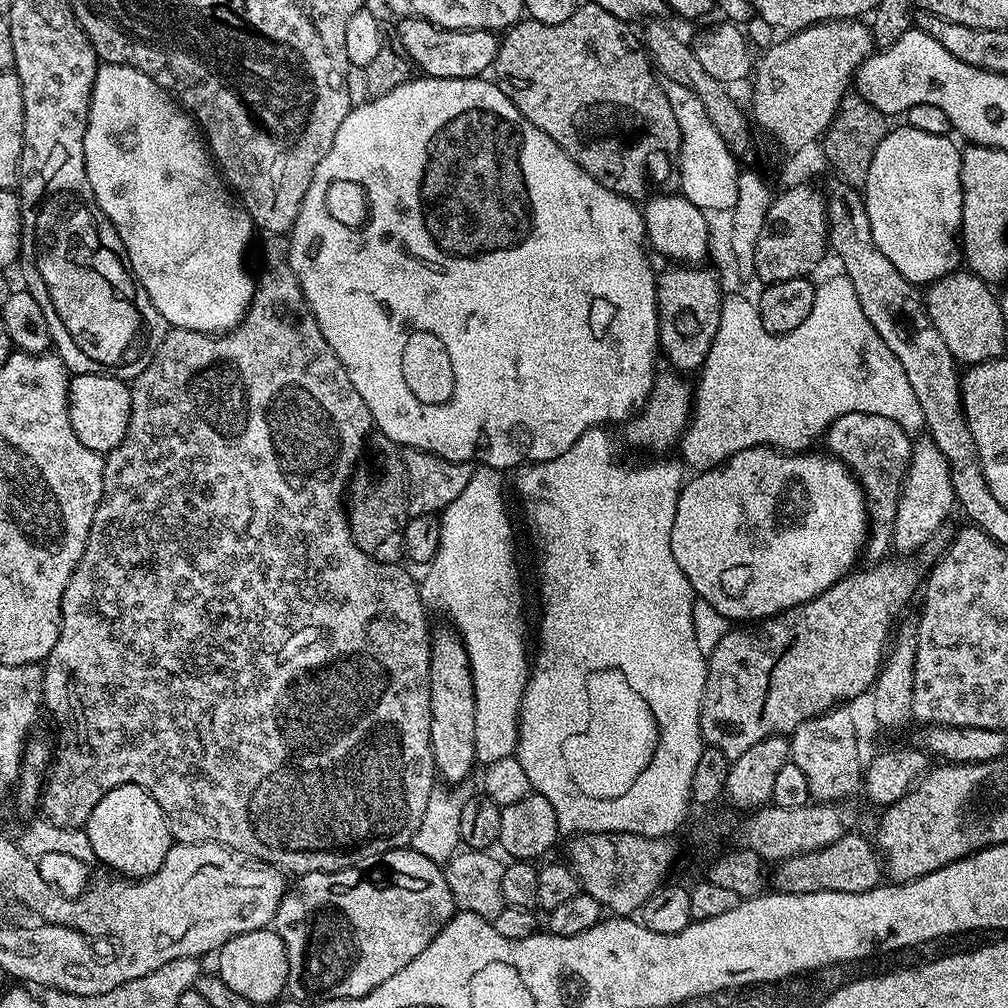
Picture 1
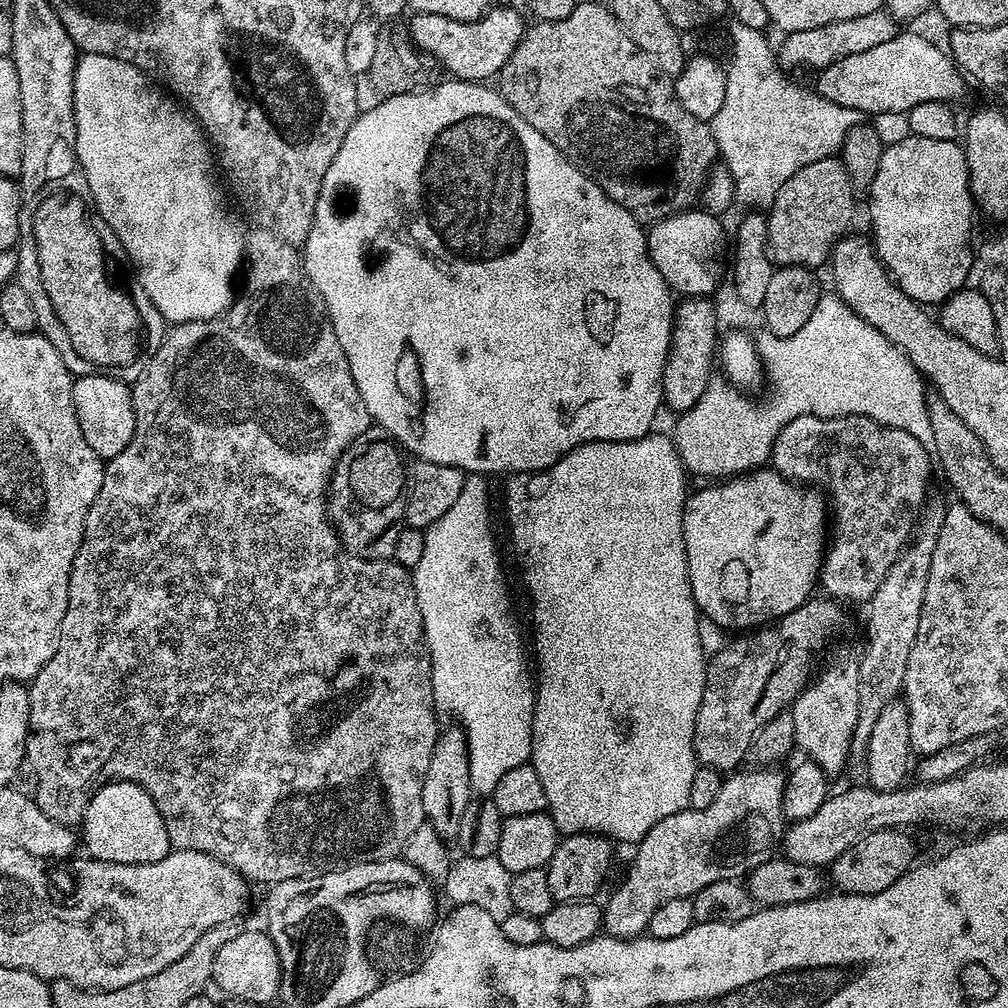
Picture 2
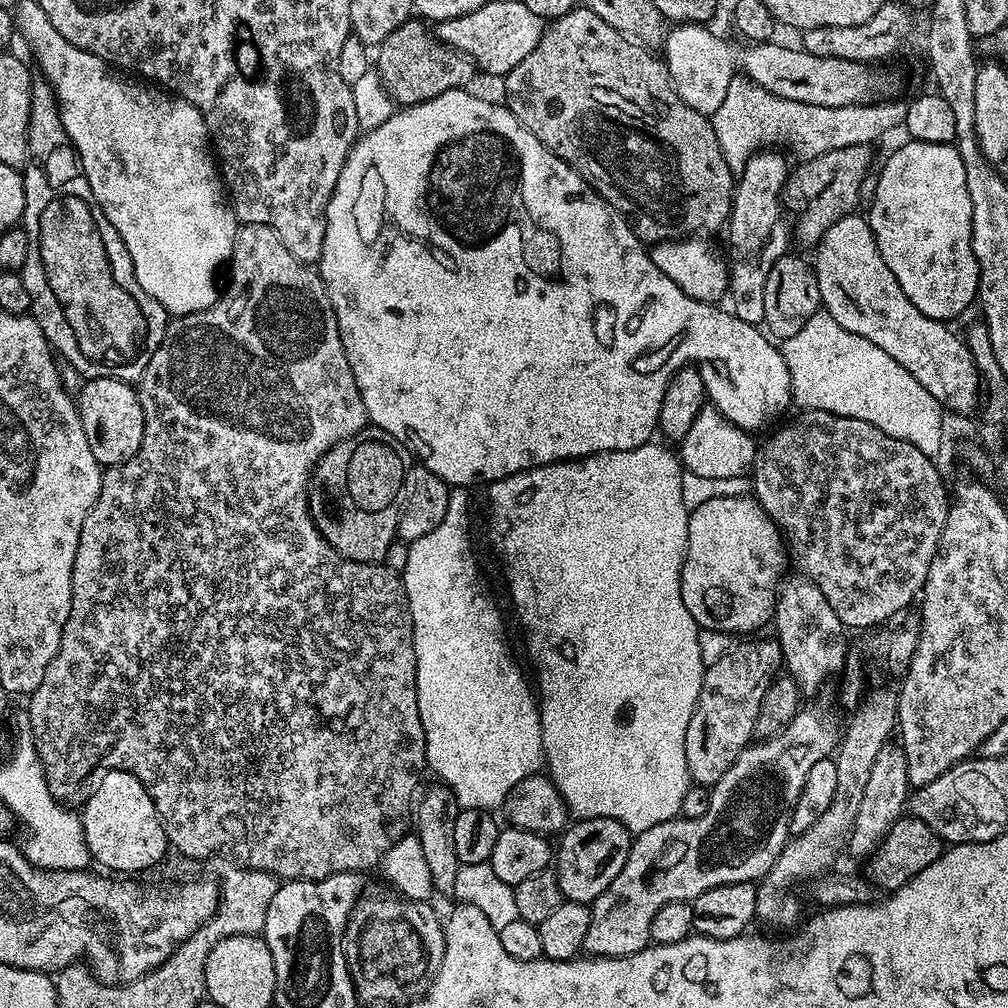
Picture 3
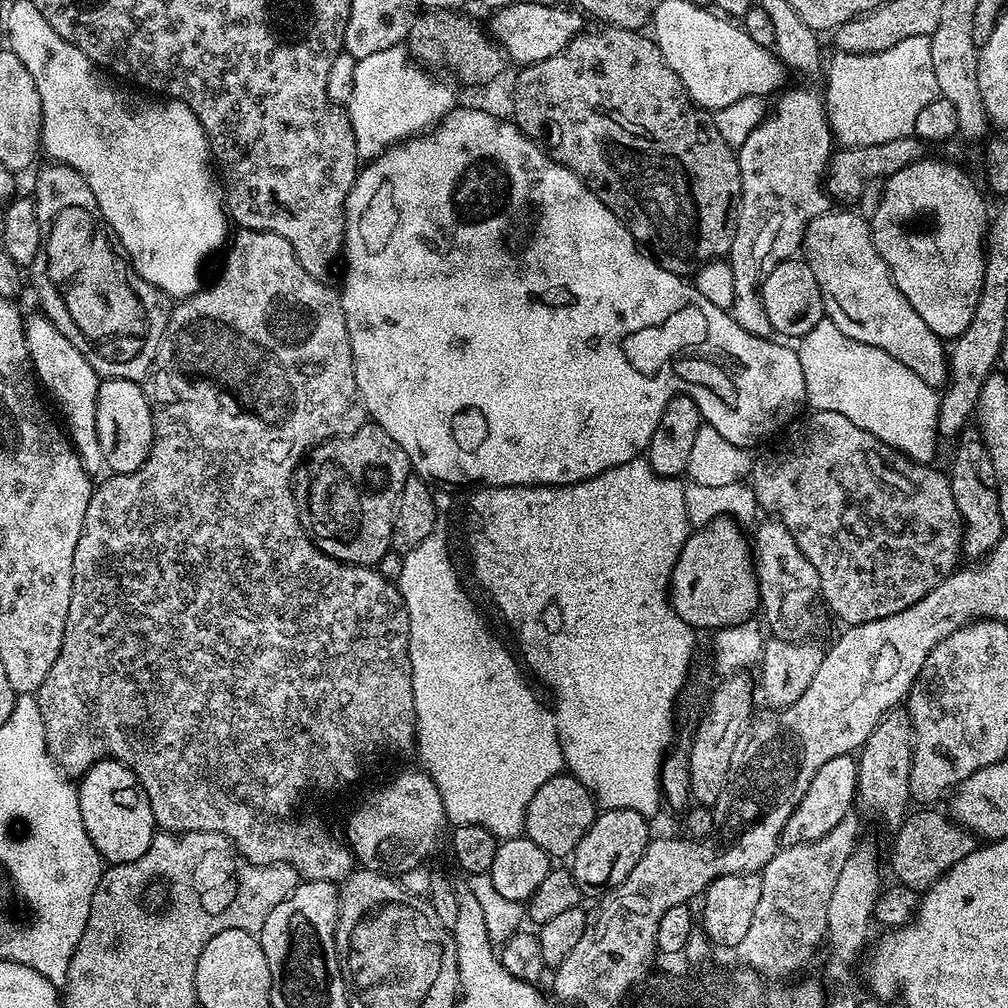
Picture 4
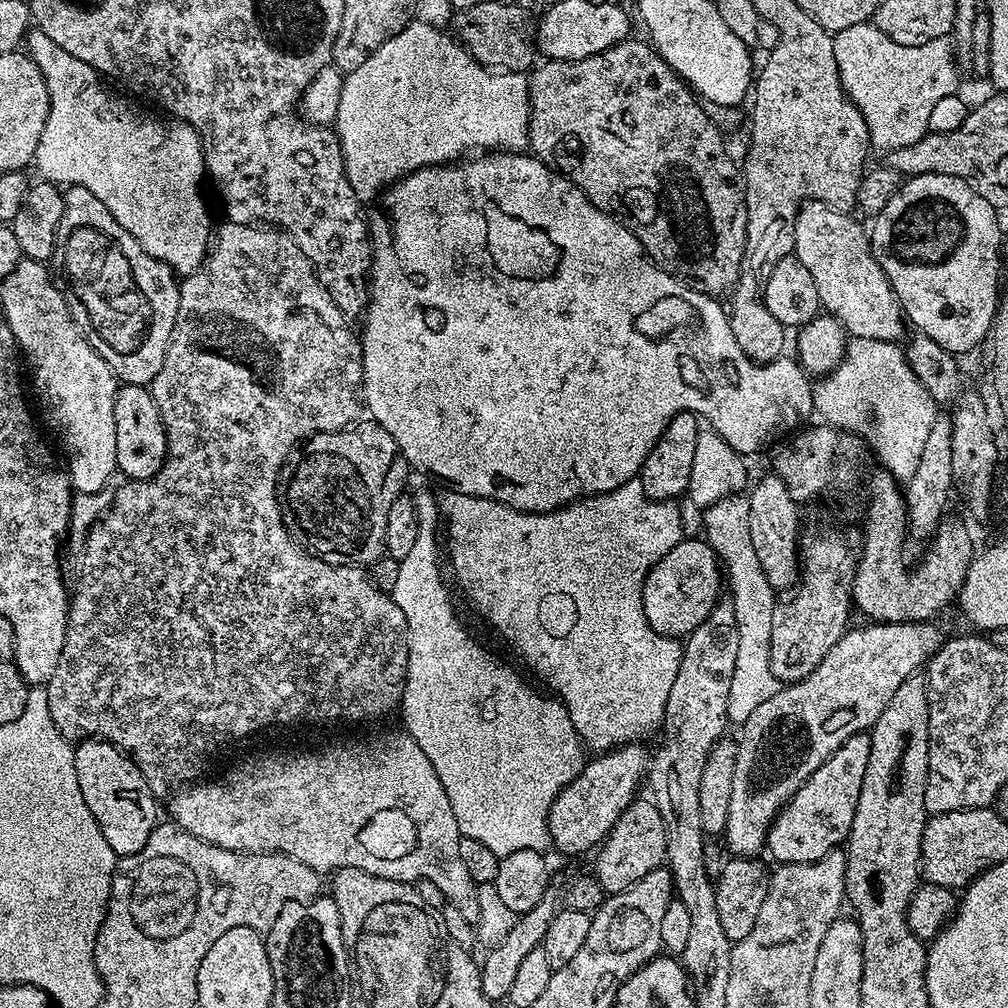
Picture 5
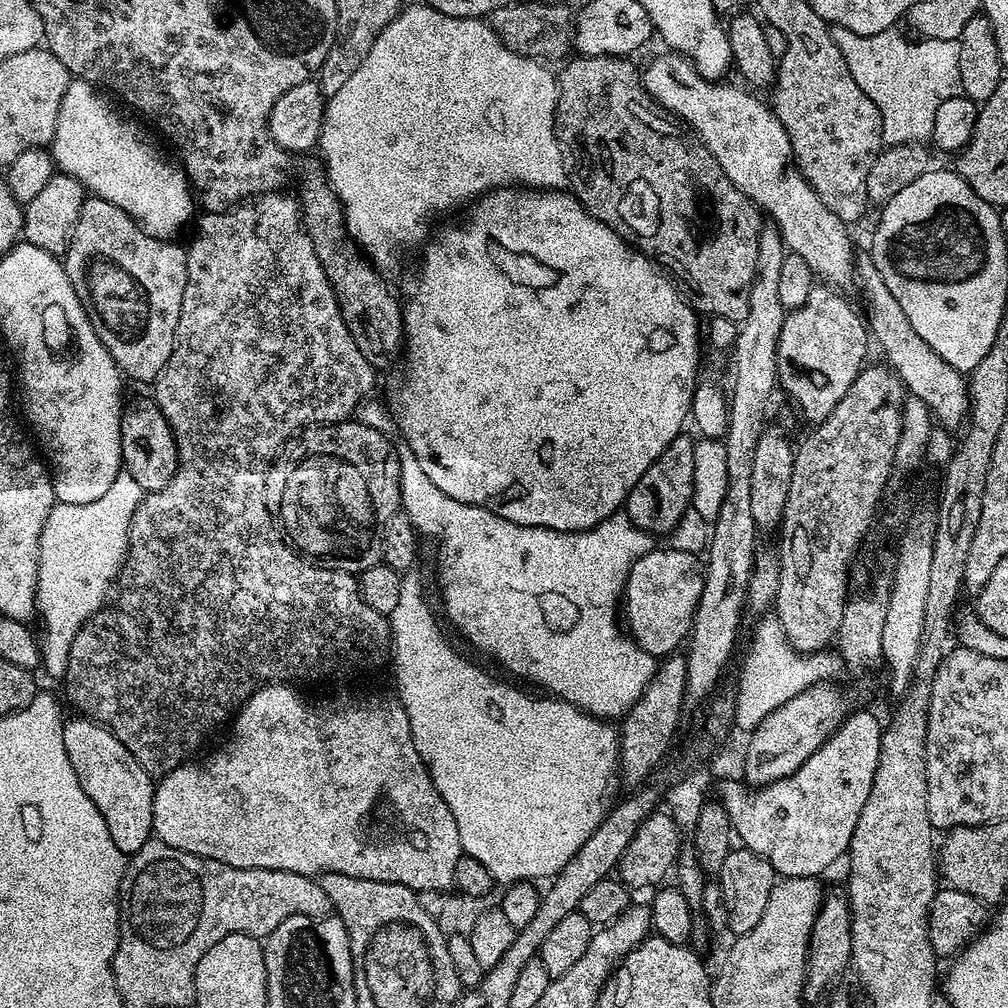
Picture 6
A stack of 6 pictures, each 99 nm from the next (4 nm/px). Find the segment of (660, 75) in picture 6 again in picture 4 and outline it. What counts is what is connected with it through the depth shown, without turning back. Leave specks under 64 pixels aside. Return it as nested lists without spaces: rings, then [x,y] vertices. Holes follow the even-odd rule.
[[[829,210],[809,222],[804,232],[803,259],[807,260],[822,290],[824,315],[854,342],[866,342],[898,358],[902,366],[914,370],[922,382],[939,389],[948,380],[948,352],[945,341],[918,318],[918,310],[906,302],[898,290],[886,262],[872,241],[872,225],[855,211]]]

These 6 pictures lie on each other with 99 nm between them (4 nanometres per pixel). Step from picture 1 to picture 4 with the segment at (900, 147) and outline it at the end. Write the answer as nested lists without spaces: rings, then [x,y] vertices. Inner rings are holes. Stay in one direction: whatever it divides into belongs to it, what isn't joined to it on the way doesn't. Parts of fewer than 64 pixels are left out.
[[[921,158],[884,180],[884,193],[878,210],[870,219],[872,241],[886,262],[898,290],[906,294],[906,302],[918,310],[918,318],[945,342],[951,342],[970,326],[984,281],[986,237],[990,227],[990,208],[976,184],[956,164],[944,160]]]

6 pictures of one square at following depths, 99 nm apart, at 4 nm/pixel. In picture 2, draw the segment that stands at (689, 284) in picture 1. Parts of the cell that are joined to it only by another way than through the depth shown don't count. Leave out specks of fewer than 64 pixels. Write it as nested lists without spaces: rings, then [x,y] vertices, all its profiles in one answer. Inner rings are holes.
[[[689,296],[675,305],[672,317],[672,341],[668,347],[668,357],[662,374],[662,400],[673,408],[676,414],[690,410],[702,394],[706,394],[713,379],[712,364],[718,360],[718,323],[715,306],[711,299]]]

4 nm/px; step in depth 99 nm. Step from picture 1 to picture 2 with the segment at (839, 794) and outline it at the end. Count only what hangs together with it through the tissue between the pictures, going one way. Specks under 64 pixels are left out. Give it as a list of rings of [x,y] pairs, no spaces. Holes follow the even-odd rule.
[[[836,652],[828,665],[820,673],[818,672],[801,690],[799,698],[795,700],[790,709],[794,718],[796,748],[804,751],[801,753],[817,764],[829,778],[836,778],[836,775],[843,770],[844,763],[850,760],[854,730],[858,726],[858,663],[850,653]]]

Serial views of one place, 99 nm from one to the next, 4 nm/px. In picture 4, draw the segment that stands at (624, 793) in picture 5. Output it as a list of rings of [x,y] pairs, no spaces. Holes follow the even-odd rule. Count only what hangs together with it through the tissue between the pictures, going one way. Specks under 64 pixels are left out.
[[[561,774],[542,782],[526,806],[523,835],[534,841],[553,858],[571,857],[582,834],[590,830],[598,815],[598,801],[577,776]]]

